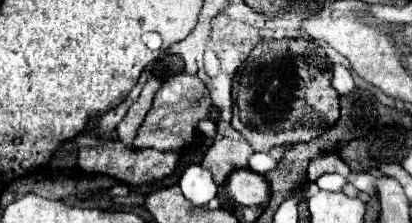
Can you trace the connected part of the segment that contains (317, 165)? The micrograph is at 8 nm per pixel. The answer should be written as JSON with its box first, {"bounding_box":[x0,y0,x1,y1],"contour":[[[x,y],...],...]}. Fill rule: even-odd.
{"bounding_box":[306,155,350,181],"contour":[[[322,155],[322,157],[312,159],[312,163],[308,165],[308,171],[306,171],[308,181],[316,181],[324,173],[340,173],[340,175],[348,177],[350,169],[338,155]]]}

